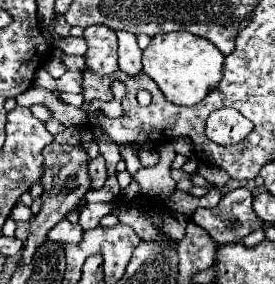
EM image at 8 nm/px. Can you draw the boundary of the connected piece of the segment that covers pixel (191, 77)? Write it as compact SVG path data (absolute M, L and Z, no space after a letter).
M167 33L155 35L149 47L143 51L143 71L157 83L163 95L175 105L197 105L209 91L213 91L221 81L223 69L221 51L207 39L193 33Z

